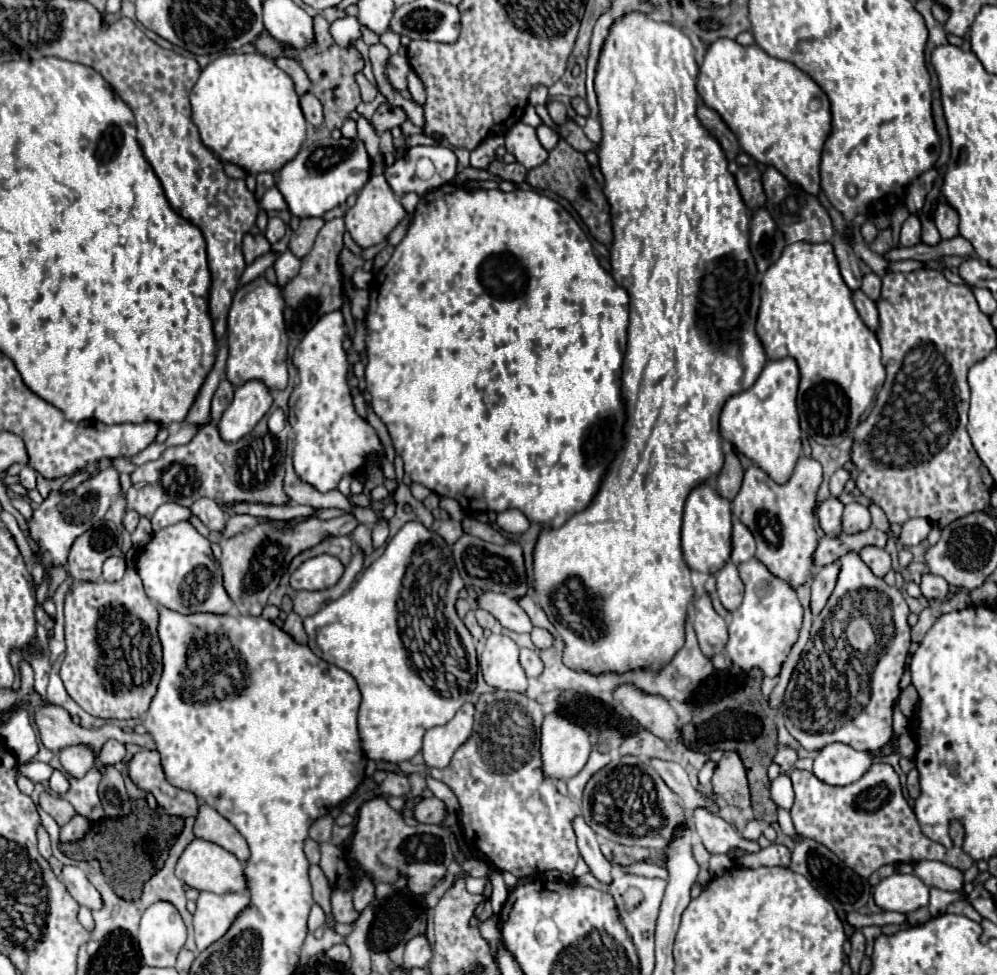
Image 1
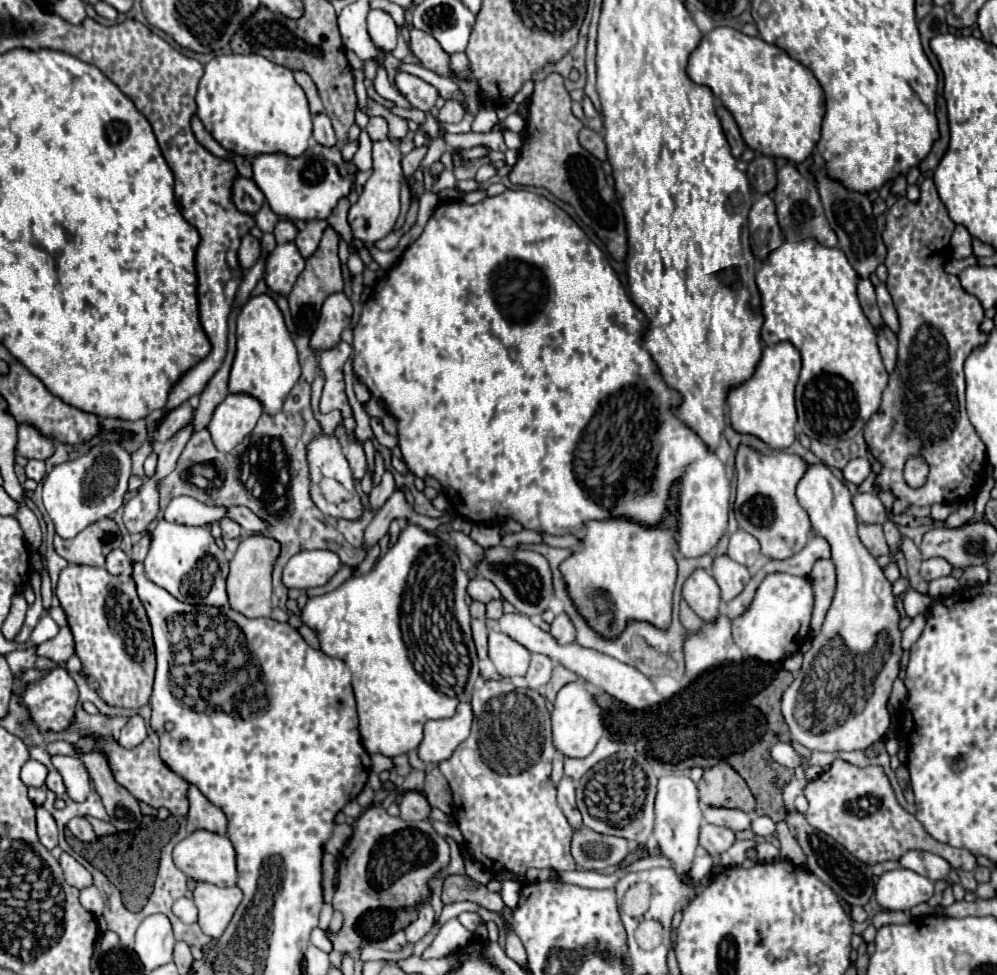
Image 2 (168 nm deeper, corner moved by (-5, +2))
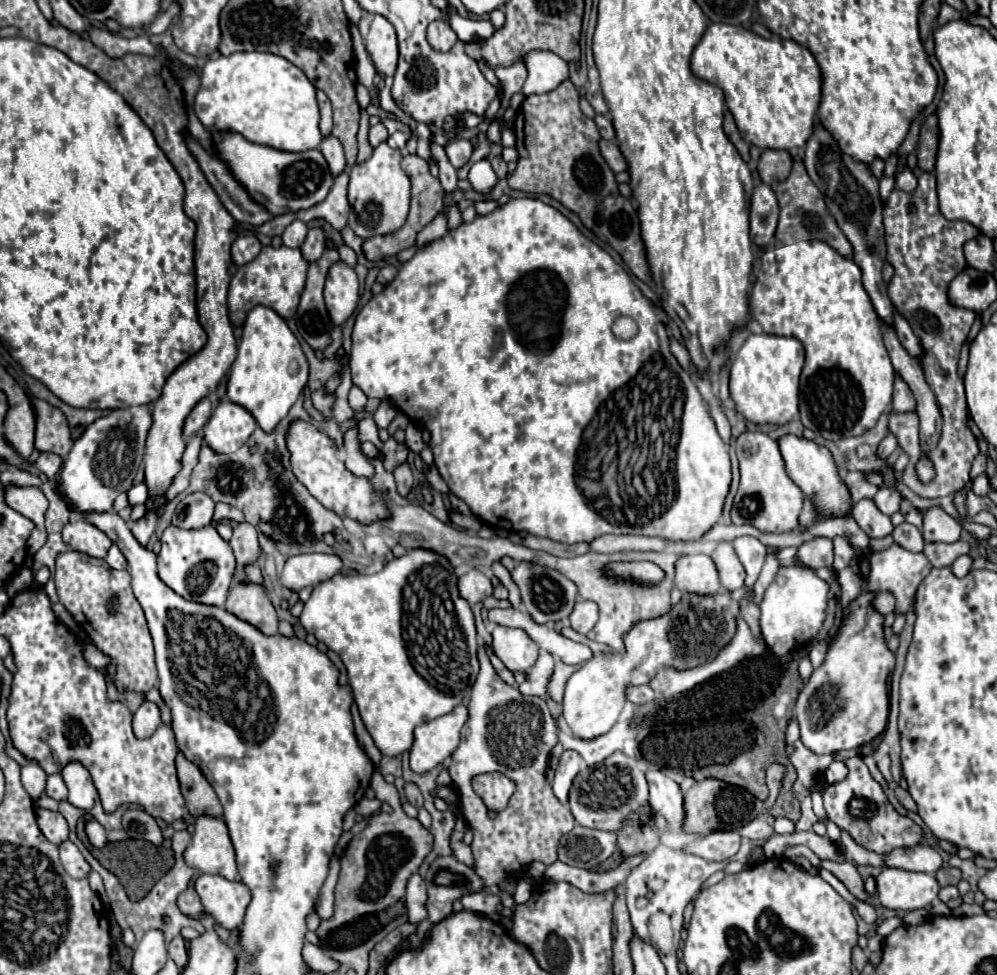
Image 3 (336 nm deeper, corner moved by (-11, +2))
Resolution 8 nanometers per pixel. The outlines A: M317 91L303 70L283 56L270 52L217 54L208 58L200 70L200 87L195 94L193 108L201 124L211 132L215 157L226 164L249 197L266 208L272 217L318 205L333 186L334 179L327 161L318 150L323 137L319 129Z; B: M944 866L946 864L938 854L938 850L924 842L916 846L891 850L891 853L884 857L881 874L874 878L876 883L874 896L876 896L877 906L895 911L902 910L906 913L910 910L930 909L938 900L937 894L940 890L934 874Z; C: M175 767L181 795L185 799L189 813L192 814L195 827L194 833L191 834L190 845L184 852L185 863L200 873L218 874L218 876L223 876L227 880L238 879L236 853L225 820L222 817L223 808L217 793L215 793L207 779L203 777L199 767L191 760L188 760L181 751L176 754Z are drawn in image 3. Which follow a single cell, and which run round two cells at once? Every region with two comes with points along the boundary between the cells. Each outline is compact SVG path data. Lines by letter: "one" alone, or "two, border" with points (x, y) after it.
A: two, border (210, 131), (238, 131), (250, 141), (283, 151), (317, 149)
B: two, border (884, 867), (892, 866), (911, 871), (925, 871), (933, 875)
C: two, border (221, 817), (204, 814), (193, 819)

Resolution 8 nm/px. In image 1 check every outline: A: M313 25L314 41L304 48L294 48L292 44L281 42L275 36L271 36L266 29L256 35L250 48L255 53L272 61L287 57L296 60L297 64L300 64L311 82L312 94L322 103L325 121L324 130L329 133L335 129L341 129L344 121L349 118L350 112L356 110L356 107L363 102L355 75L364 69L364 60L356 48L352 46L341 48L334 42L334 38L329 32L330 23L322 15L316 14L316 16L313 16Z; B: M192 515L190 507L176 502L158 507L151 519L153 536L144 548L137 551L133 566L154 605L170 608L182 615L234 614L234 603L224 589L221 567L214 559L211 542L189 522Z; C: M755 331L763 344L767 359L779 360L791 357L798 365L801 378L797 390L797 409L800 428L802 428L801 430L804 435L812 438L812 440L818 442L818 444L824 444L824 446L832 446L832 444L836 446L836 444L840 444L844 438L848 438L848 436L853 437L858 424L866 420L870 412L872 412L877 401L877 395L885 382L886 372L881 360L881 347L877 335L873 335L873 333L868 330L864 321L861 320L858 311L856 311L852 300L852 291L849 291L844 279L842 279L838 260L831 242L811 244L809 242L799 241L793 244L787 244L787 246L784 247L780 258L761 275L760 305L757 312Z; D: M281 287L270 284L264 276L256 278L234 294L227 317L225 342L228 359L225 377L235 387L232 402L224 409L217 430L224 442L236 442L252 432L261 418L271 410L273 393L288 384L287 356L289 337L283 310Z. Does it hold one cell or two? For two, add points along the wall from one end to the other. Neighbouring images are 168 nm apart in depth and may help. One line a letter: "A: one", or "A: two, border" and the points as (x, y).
A: one
B: two, border (188, 521), (184, 520), (173, 523), (154, 532)
C: one
D: two, border (235, 387), (249, 379), (257, 379), (272, 393)

